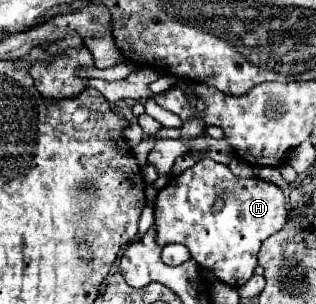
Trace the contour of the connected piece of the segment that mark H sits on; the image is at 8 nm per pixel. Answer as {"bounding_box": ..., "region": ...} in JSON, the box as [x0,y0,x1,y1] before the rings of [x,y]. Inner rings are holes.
{"bounding_box":[156,157,286,287],"region":[[[208,157],[186,169],[182,175],[172,177],[170,183],[156,195],[156,243],[162,247],[168,243],[180,243],[188,247],[192,259],[200,267],[212,269],[214,275],[230,287],[242,287],[252,277],[254,267],[258,265],[258,251],[262,241],[278,233],[286,219],[286,197],[276,185],[268,185],[268,181],[262,179],[240,179],[226,165],[220,165]],[[218,197],[224,199],[224,207],[214,211],[212,207]]]}

